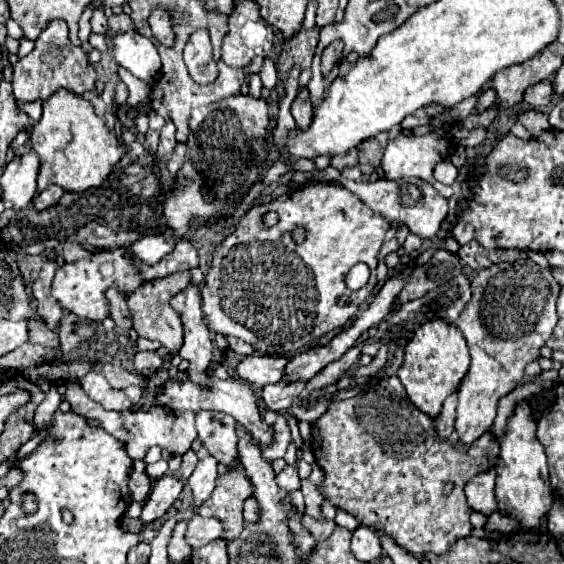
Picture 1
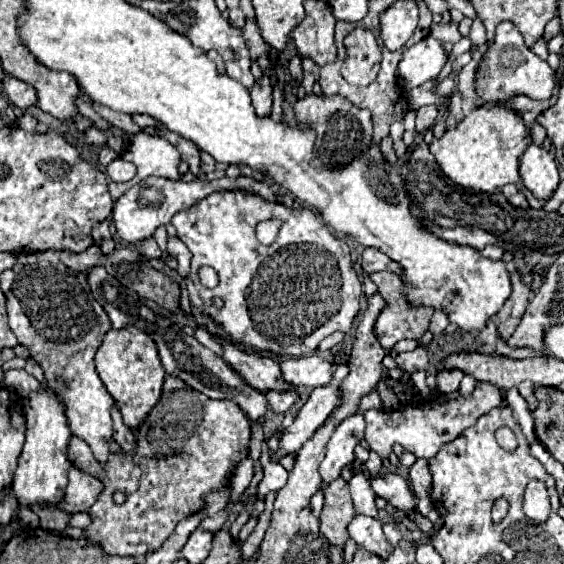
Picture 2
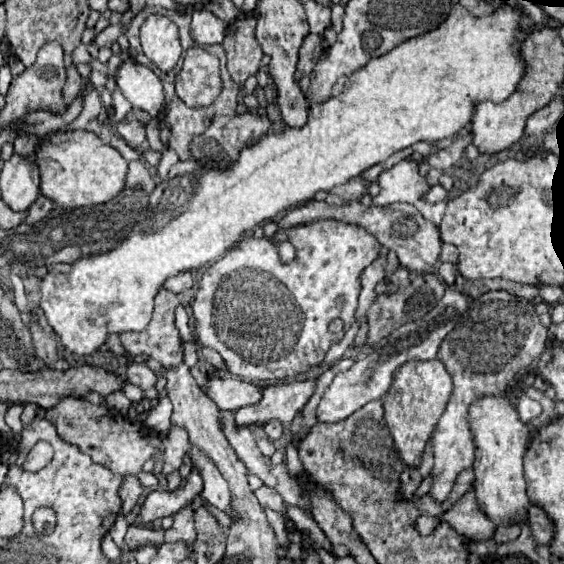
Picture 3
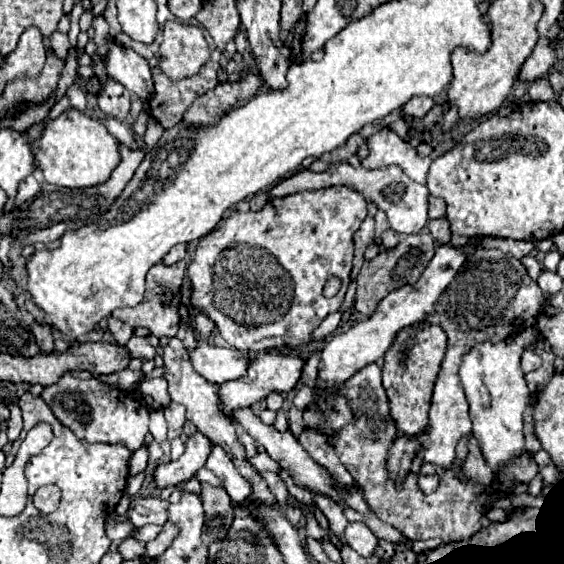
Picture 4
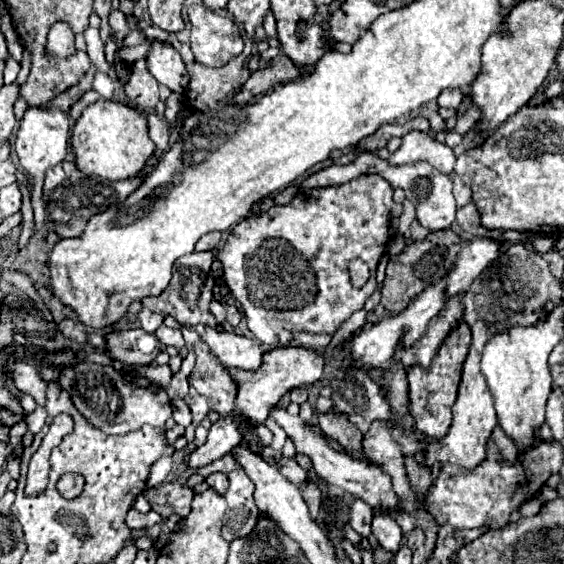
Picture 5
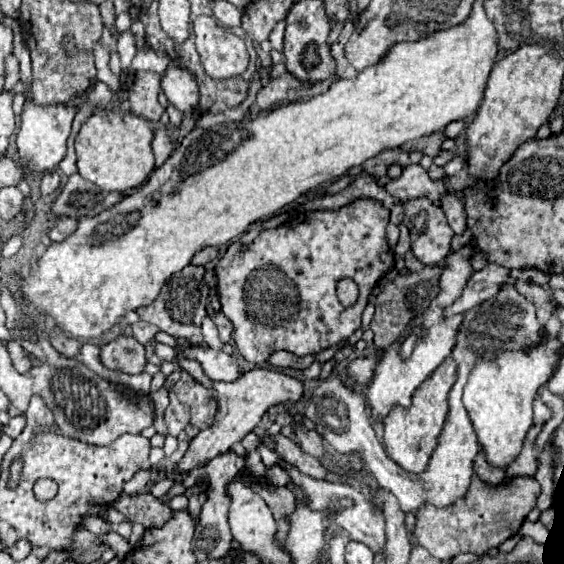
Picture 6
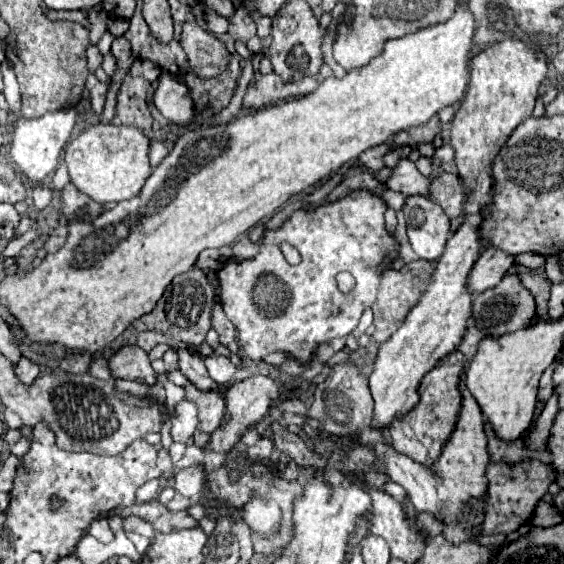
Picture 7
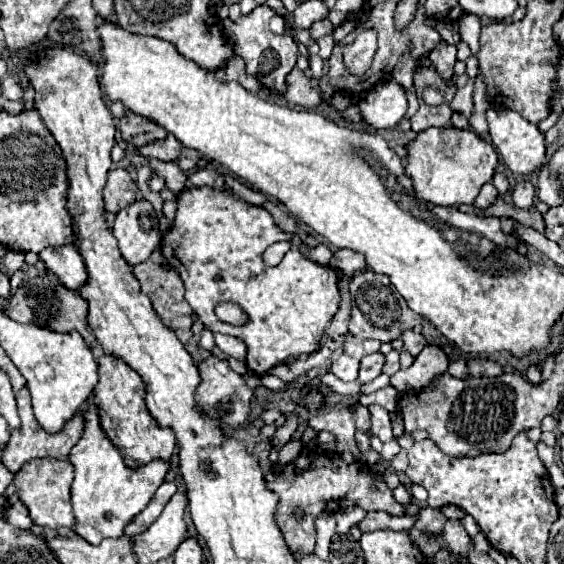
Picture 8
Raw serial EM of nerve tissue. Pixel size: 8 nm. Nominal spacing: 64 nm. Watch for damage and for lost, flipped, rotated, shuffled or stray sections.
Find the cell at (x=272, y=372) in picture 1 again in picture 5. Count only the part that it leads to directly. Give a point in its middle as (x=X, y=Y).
(x=237, y=351)

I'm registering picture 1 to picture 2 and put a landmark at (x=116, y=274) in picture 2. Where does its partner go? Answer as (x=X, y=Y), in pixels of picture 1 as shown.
(x=447, y=274)

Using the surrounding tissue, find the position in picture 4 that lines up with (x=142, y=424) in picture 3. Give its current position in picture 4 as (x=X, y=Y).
(x=141, y=399)

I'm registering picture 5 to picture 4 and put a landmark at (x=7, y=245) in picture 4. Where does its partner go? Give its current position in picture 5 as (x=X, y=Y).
(x=35, y=232)

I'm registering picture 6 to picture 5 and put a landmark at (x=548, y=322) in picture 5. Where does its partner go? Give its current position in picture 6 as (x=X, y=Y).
(x=535, y=360)

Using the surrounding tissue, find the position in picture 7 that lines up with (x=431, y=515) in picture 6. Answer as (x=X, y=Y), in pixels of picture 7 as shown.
(x=444, y=505)

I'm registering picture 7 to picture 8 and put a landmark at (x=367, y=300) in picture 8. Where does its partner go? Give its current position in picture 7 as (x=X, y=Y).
(x=196, y=300)

